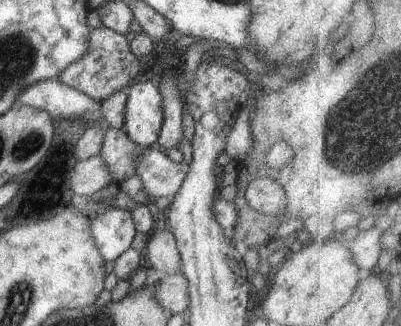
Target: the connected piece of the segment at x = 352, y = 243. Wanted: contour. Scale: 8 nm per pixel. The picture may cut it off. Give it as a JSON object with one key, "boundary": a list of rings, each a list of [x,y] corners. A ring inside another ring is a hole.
{"boundary":[[[376,227],[368,231],[356,230],[346,236],[346,243],[355,255],[356,263],[367,275],[378,271],[382,257],[384,232],[382,228]]]}

